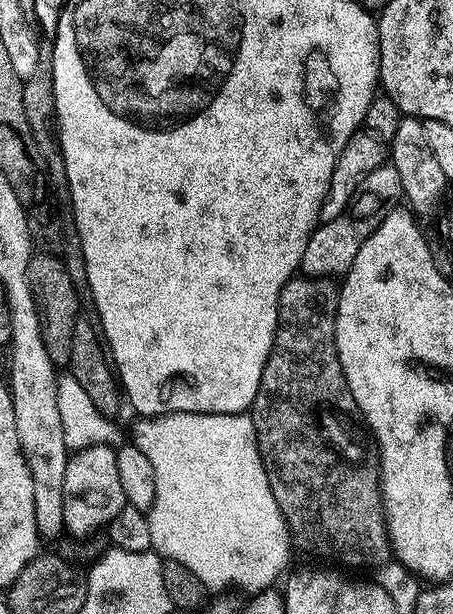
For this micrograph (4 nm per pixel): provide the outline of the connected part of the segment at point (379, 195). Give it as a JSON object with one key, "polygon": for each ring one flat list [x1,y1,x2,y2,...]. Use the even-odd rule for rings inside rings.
{"polygon":[[385,162,374,170,370,170,370,174,366,174,366,178,362,178,362,182,356,184,356,189,346,210,342,210,342,214,338,214,338,218,317,224,315,230,312,231,306,242,306,250,302,254,299,271,306,276,343,277,344,273,350,270,354,258,358,258,358,250,362,250,362,242,366,242,366,238,370,238,370,234,374,234,374,230,378,230,378,226,382,226,382,222,388,215,401,207,403,200,402,178,398,178,398,170,394,170,391,162]]}

